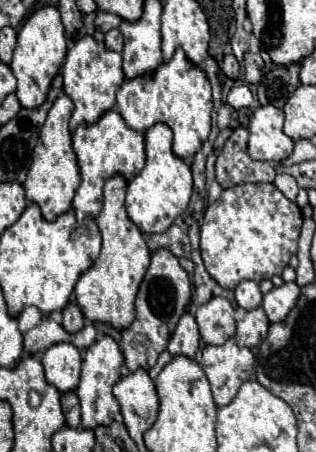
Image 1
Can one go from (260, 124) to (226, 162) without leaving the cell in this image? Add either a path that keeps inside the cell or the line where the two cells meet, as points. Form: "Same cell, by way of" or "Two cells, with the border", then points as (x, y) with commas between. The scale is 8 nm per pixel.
Two cells, with the border (245, 124), (246, 128), (248, 129), (249, 155), (254, 160), (270, 161), (272, 162), (272, 164), (275, 165)

